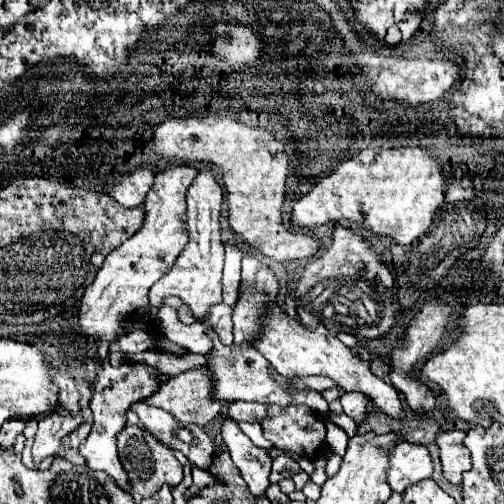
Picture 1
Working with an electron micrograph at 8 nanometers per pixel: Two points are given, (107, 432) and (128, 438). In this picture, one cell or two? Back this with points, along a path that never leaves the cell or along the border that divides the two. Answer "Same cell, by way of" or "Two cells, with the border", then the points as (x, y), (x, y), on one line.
Two cells, with the border (126, 425), (117, 436), (117, 446), (118, 455), (121, 464), (123, 465), (124, 471), (127, 473), (128, 483), (130, 484), (132, 493)

